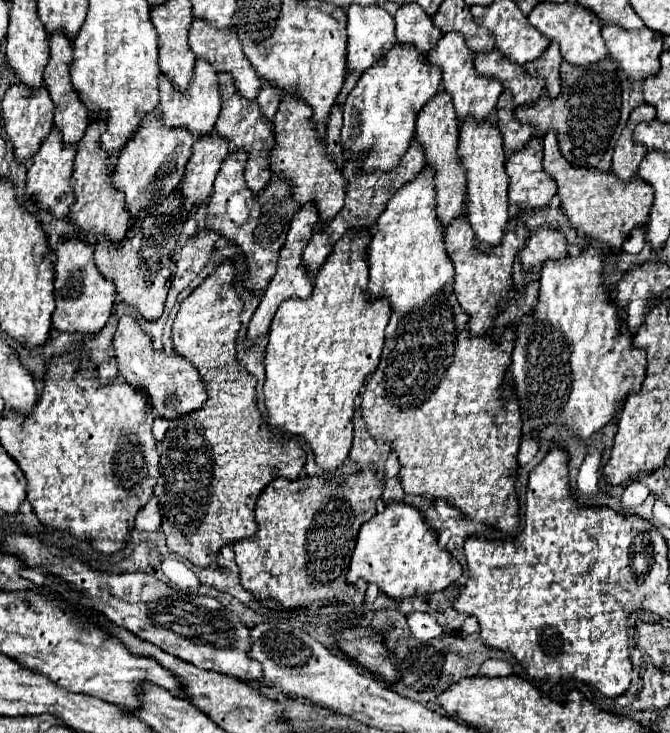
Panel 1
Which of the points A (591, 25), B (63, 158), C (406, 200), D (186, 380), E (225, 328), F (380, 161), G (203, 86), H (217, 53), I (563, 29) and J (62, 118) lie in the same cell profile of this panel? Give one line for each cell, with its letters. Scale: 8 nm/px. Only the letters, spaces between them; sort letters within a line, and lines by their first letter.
A I
B
C
D
E
F
G
H
J

